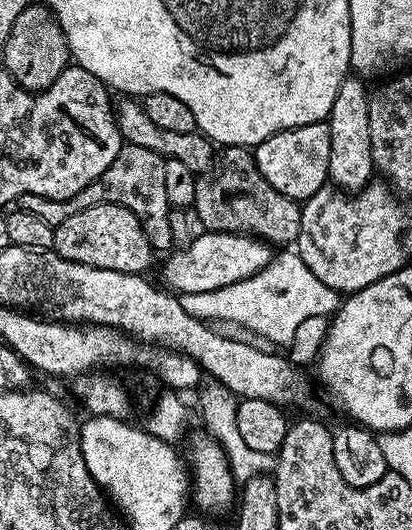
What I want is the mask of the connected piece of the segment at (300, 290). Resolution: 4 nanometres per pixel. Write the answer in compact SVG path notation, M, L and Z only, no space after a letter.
M286 249L271 258L269 265L244 281L233 282L223 289L208 293L179 296L188 315L205 323L218 320L232 321L248 327L250 331L271 339L279 347L293 341L300 327L314 317L331 316L341 306L341 296L325 285L306 266L296 251Z

